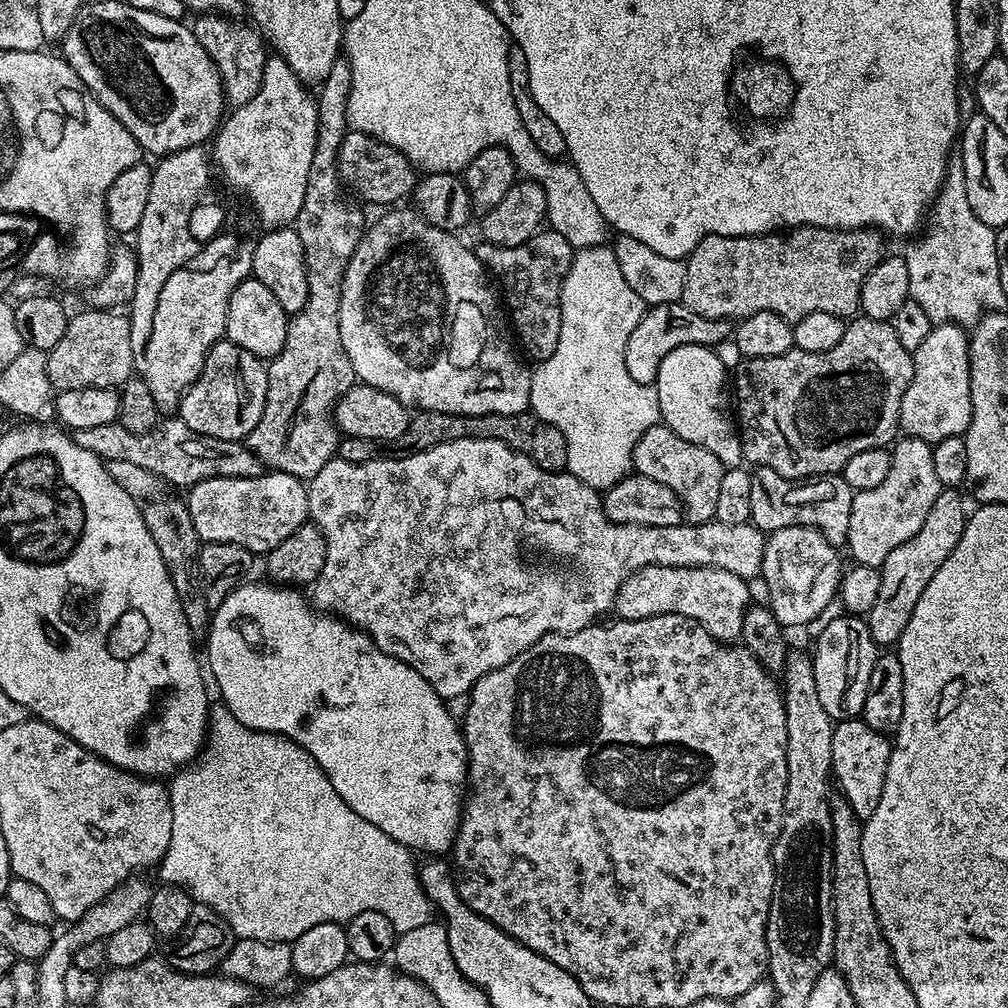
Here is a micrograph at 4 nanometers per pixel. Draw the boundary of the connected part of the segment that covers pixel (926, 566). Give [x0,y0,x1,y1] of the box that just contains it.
[866,488,966,646]

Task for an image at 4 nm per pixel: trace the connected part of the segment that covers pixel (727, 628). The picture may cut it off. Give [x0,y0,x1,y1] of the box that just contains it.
[620,564,750,642]

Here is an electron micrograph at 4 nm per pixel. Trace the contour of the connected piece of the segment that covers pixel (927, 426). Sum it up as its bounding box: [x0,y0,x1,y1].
[899,323,972,445]

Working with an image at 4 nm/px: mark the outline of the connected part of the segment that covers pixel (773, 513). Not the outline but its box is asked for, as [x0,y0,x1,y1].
[750,468,853,546]

